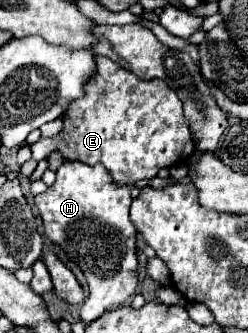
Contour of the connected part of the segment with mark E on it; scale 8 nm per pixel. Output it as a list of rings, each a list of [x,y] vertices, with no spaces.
[[[96,56],[96,62],[98,76],[88,82],[86,94],[72,102],[62,116],[62,132],[56,138],[40,138],[32,144],[32,158],[40,162],[58,150],[64,160],[80,160],[90,166],[102,164],[118,184],[126,186],[154,178],[160,168],[186,162],[196,146],[176,92],[160,78],[142,80],[104,56]]]

